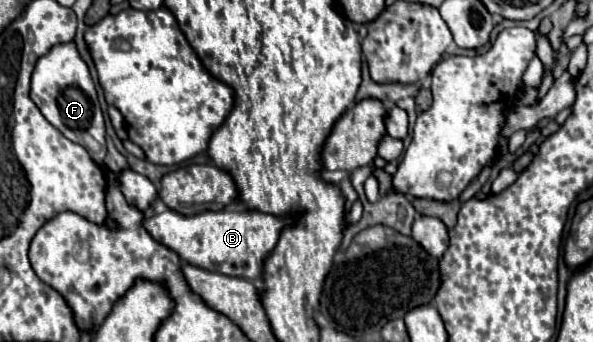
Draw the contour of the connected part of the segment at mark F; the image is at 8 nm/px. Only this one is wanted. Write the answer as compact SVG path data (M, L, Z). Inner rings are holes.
M63 42L53 46L47 54L37 60L35 72L31 76L31 100L39 106L43 116L63 132L71 142L81 144L85 148L87 140L95 140L99 146L107 146L105 142L105 120L99 108L95 84L89 74L89 66L79 56L75 42Z

